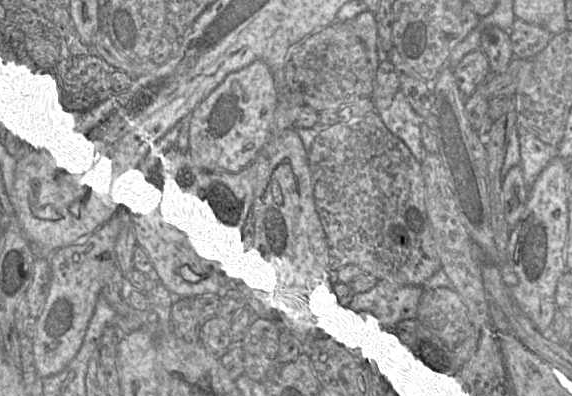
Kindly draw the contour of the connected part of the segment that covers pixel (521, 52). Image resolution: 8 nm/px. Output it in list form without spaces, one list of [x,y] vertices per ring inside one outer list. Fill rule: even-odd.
[[[516,18],[509,36],[514,57],[532,59],[546,47],[553,35],[542,26]]]

